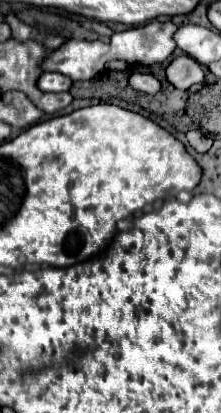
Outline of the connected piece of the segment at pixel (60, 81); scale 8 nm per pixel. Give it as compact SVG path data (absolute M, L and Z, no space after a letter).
M45 72L39 80L39 88L45 92L65 92L73 86L73 80L59 72Z

